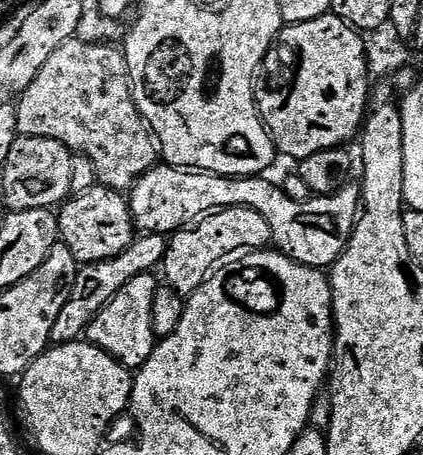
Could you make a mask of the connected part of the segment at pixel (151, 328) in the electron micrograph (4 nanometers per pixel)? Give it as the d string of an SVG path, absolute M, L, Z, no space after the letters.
M145 273L126 281L126 285L118 289L118 293L97 313L86 330L87 342L110 353L110 357L129 369L140 368L152 356L152 350L158 342L156 327L152 324L152 306L156 303L154 276L155 274Z

